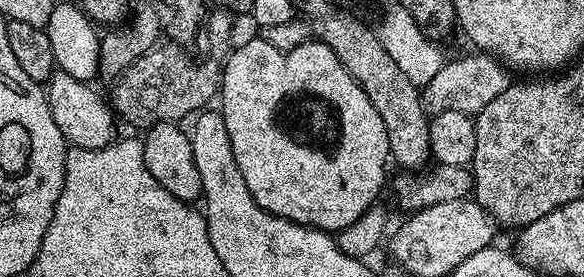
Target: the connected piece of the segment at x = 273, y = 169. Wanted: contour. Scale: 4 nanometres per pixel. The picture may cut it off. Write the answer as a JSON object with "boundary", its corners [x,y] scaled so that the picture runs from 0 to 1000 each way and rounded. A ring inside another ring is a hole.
{"boundary":[[[452,134],[411,159],[384,213],[378,357],[377,397],[384,451],[390,451],[397,538],[408,552],[414,545],[414,516],[435,516],[428,531],[428,606],[423,599],[418,628],[425,682],[443,733],[469,729],[497,747],[503,718],[524,718],[517,733],[515,801],[548,834],[577,841],[649,729],[647,700],[664,661],[661,588],[670,570],[664,480],[623,321],[616,321],[596,249],[582,235],[575,191],[568,191],[562,162],[526,148],[498,184],[481,184]],[[510,516],[526,516],[538,531],[538,549],[522,545]]]}

